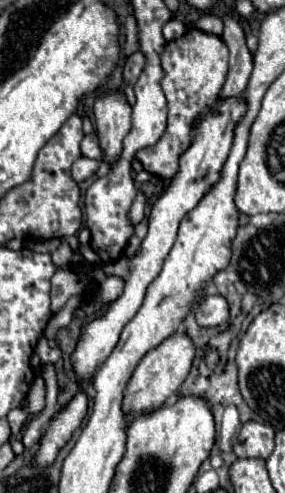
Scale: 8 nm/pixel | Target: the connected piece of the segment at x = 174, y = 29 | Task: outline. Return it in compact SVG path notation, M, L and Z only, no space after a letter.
M172 17L172 19L164 25L162 33L164 33L164 39L166 39L166 41L172 41L172 39L178 39L180 35L186 33L186 25L184 25L184 21Z

